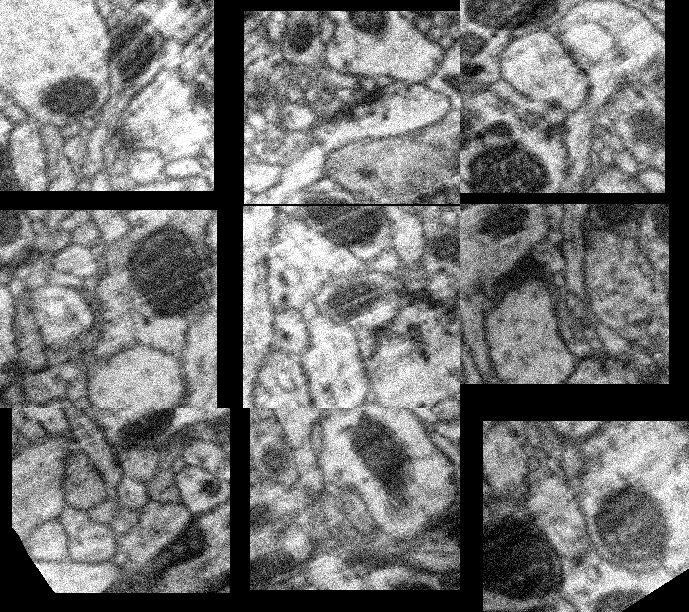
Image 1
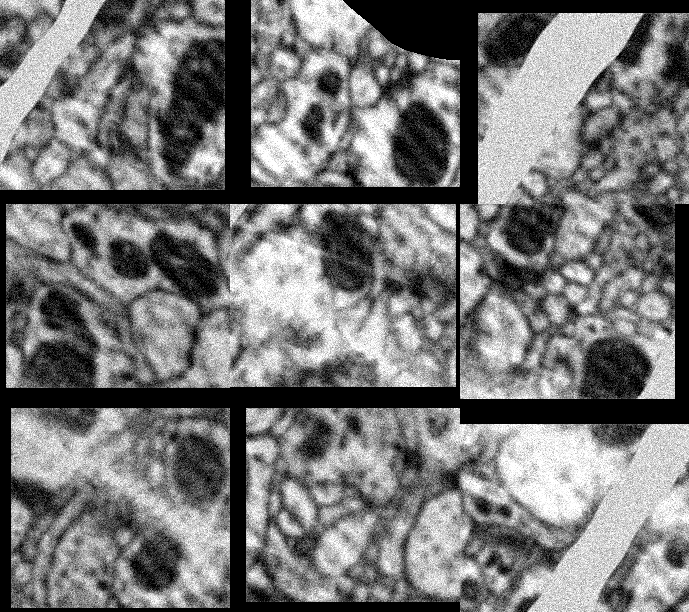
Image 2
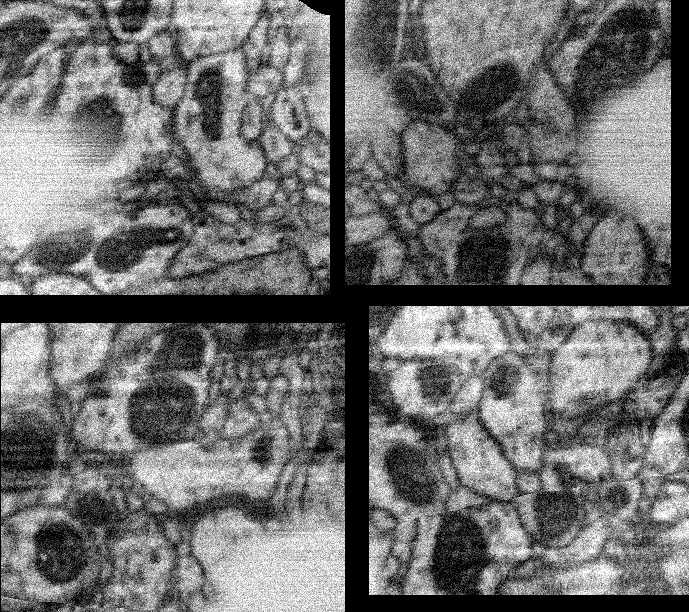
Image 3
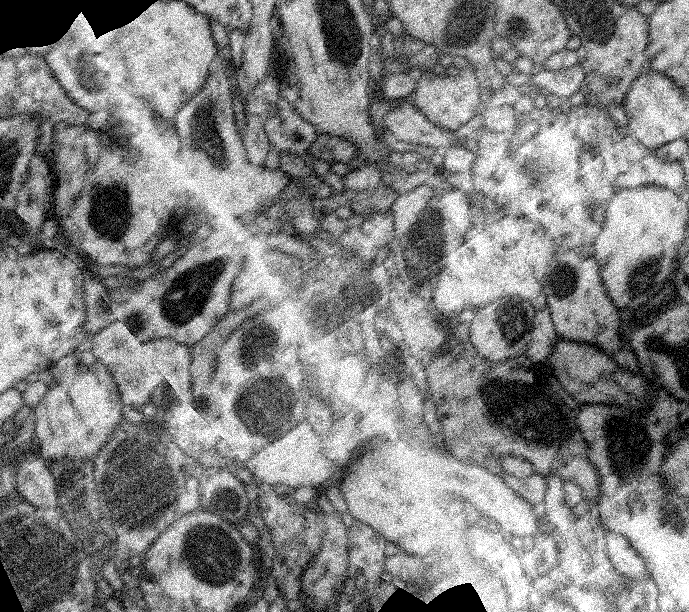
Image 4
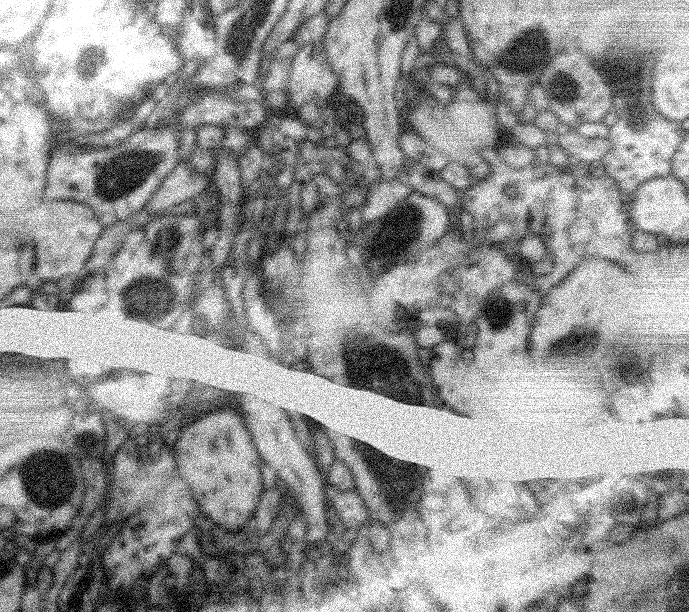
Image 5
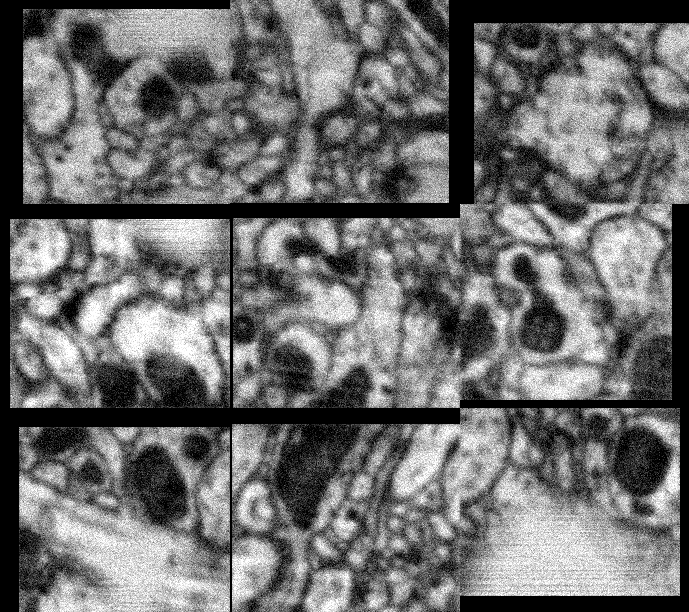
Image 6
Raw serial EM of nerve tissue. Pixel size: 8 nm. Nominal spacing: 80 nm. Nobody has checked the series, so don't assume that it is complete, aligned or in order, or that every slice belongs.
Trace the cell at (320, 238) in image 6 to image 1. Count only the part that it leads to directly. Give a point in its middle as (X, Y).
(258, 177)

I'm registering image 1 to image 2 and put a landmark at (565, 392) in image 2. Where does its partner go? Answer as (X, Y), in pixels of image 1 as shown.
(144, 311)

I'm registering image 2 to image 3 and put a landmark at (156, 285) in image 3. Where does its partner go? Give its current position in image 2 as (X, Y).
(83, 280)

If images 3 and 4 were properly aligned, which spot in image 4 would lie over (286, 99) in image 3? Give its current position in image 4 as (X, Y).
(280, 109)

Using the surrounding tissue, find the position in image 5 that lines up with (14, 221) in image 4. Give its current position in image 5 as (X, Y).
(14, 59)

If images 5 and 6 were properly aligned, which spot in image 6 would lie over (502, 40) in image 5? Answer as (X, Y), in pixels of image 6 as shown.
(218, 56)

